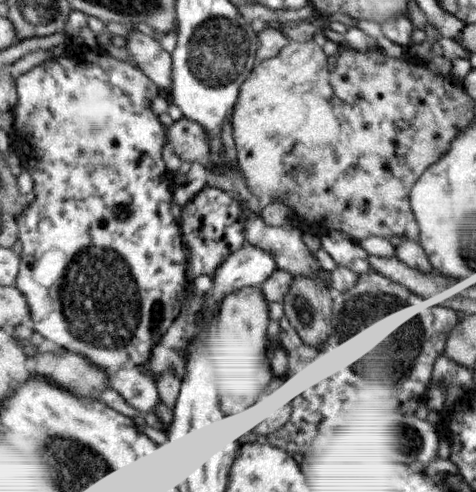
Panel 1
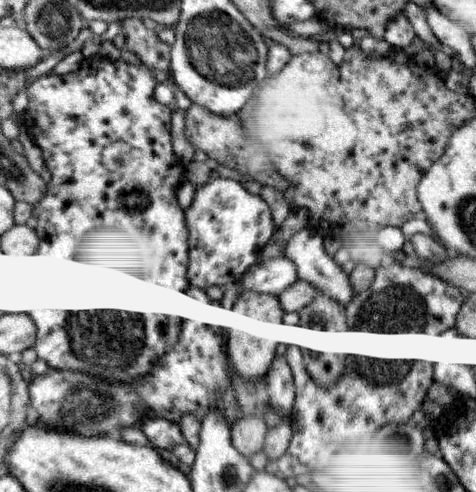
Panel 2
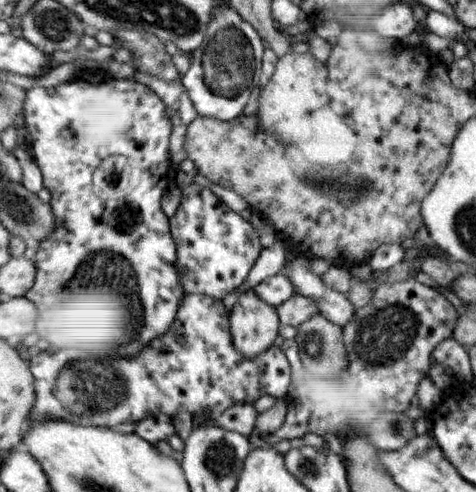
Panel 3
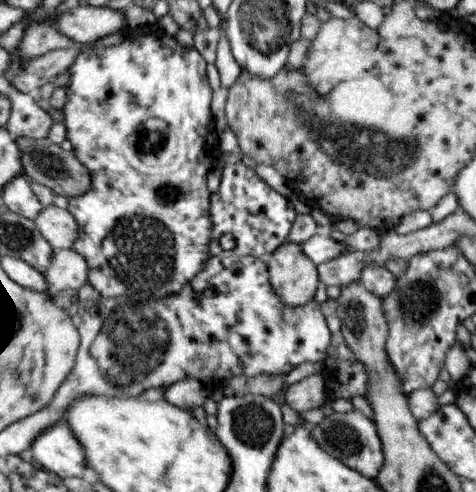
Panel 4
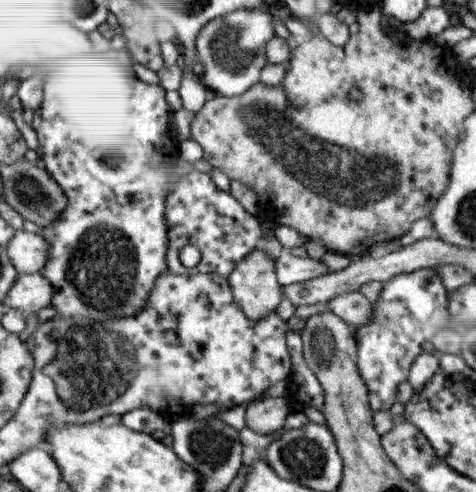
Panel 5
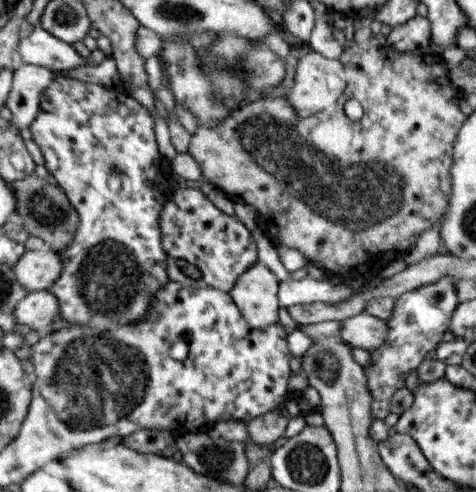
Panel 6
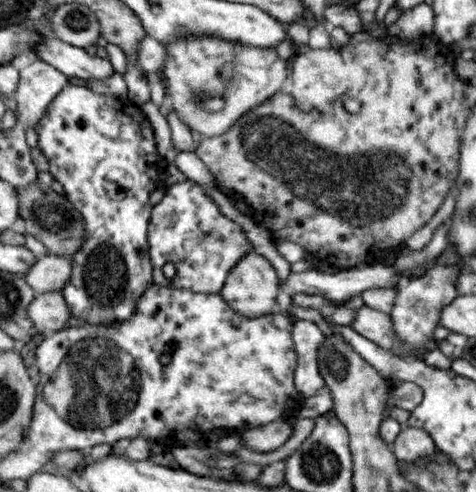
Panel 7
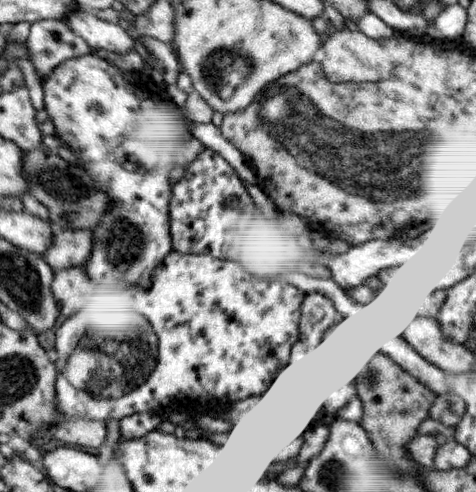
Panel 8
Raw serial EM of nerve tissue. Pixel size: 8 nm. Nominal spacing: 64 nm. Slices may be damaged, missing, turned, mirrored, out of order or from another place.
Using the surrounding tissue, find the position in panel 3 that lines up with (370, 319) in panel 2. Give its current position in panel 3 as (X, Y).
(362, 333)

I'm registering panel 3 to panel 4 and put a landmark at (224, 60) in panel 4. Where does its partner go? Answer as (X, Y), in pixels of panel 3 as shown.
(188, 104)

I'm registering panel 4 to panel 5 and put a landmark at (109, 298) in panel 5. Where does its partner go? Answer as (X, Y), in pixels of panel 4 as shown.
(147, 274)

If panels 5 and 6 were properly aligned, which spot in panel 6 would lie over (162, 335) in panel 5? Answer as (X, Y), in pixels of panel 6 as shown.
(172, 347)

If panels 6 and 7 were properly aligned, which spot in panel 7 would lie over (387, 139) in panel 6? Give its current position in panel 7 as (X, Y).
(387, 133)

